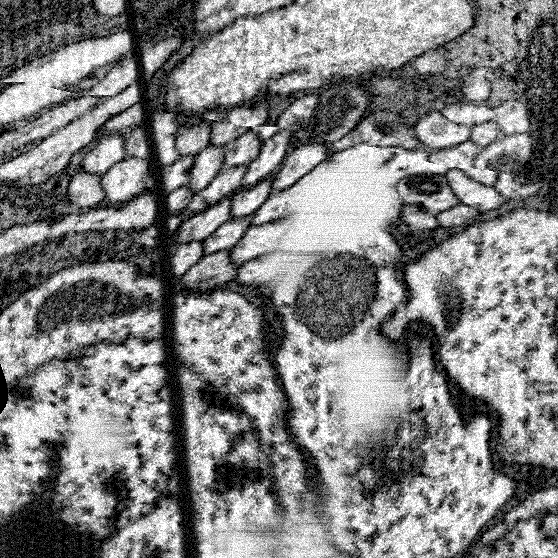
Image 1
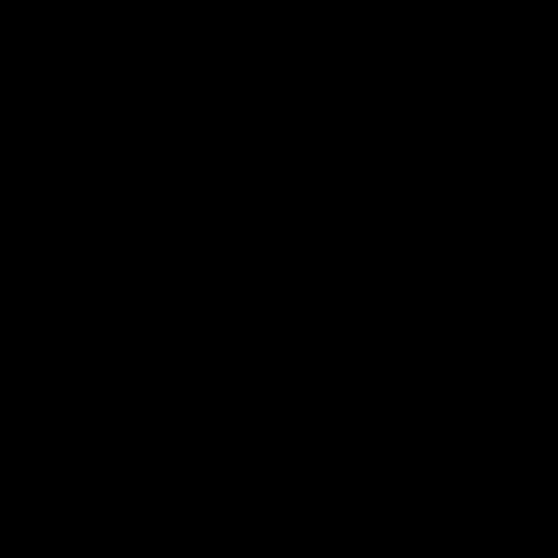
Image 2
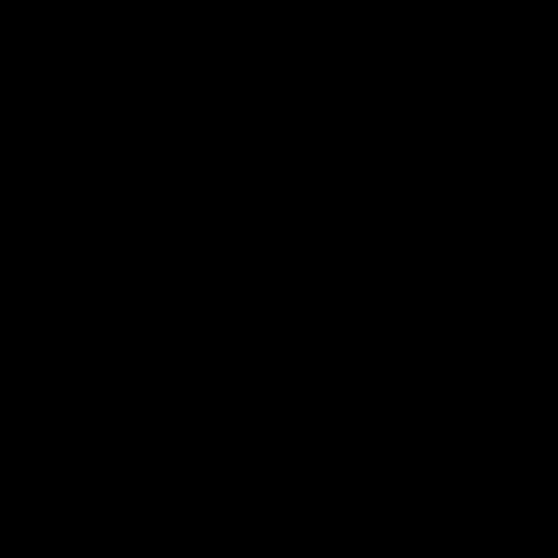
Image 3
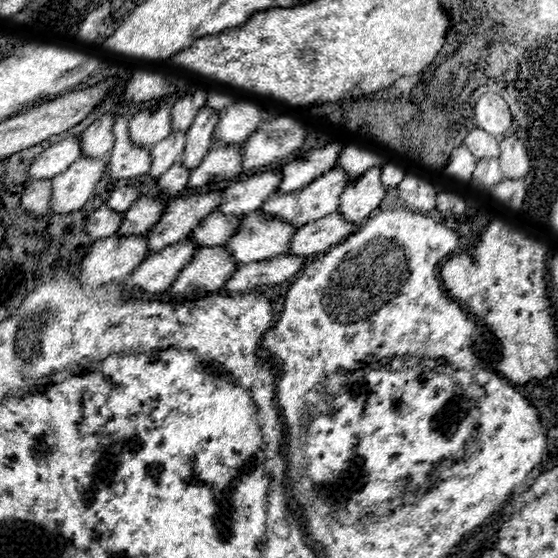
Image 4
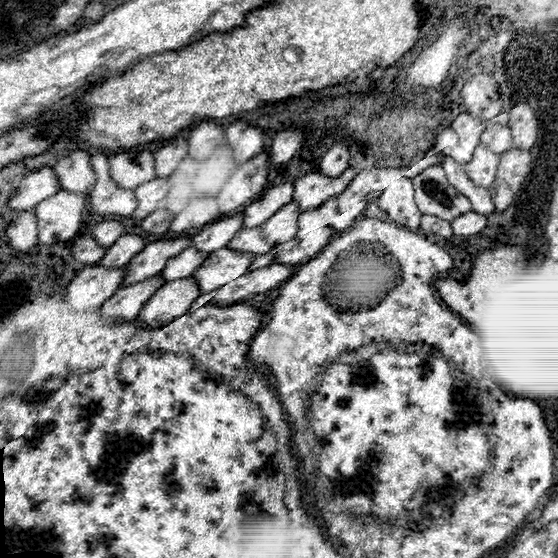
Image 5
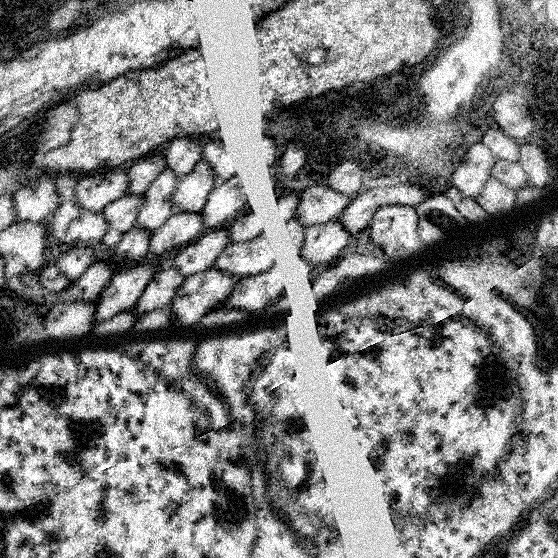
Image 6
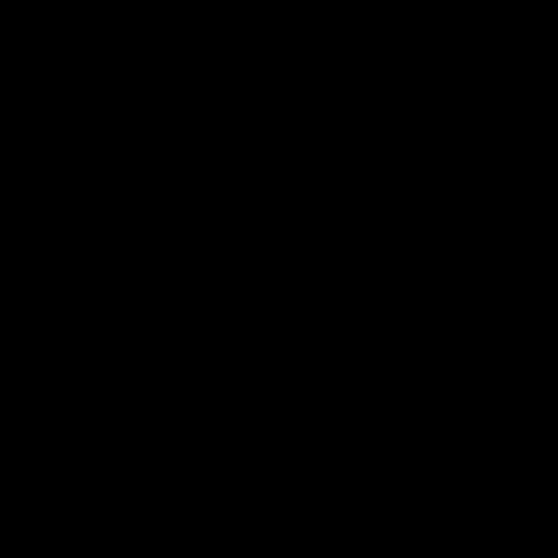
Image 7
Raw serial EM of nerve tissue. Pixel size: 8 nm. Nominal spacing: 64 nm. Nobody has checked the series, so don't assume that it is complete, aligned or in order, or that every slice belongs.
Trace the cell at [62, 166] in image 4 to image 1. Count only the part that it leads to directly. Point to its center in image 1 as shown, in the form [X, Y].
[112, 149]

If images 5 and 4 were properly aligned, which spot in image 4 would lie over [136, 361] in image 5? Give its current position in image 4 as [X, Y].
[133, 365]

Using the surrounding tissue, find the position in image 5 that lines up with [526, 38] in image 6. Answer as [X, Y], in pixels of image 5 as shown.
[502, 20]

